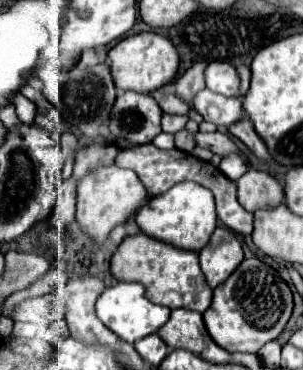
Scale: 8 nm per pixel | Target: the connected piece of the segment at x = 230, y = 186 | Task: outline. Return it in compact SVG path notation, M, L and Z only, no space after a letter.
M147 143L147 145L139 145L135 149L121 149L115 157L115 165L117 167L123 167L123 169L133 169L141 183L145 185L147 193L149 193L149 199L153 197L159 197L161 193L165 193L169 187L173 187L175 183L181 183L181 181L195 181L195 183L201 183L203 187L207 187L213 195L215 195L215 205L217 205L217 217L219 221L235 231L235 233L241 233L241 235L251 235L253 231L253 215L249 211L245 211L239 201L237 201L237 185L235 181L227 179L217 167L213 167L209 161L201 161L197 157L193 157L191 153L185 153L185 151L179 151L179 149L159 149L155 147L153 143Z

